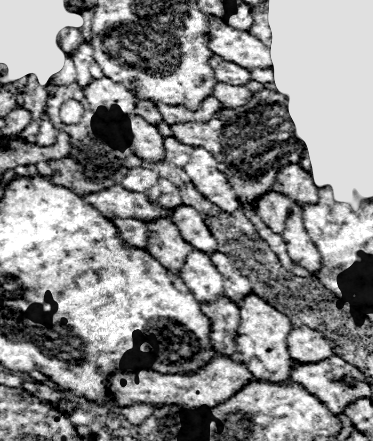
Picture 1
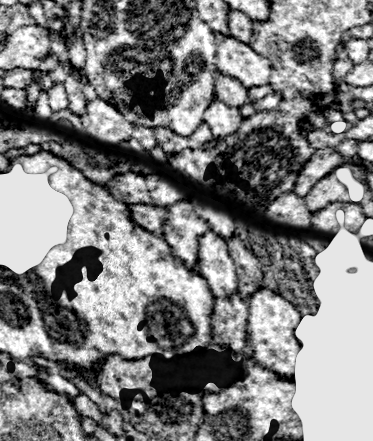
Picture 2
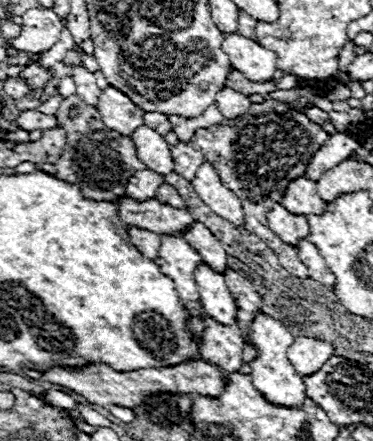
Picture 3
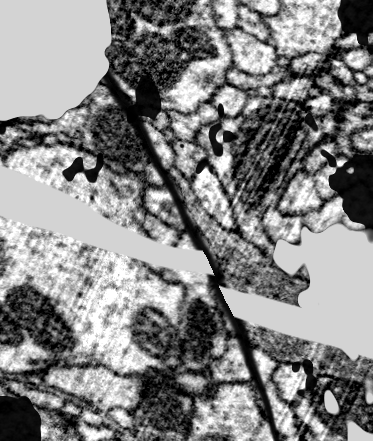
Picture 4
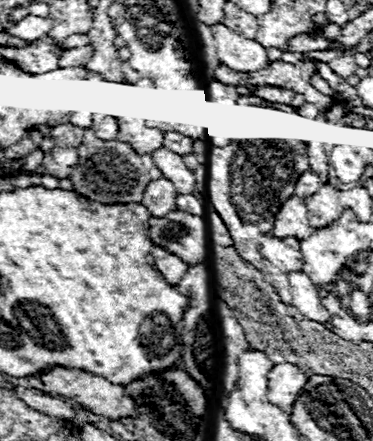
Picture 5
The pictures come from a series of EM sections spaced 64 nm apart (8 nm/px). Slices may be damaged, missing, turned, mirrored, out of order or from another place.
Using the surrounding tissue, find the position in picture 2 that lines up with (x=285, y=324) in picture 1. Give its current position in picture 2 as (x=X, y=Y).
(x=293, y=308)

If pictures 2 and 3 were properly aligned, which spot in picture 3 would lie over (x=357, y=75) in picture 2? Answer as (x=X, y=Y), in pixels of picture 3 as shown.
(x=363, y=62)

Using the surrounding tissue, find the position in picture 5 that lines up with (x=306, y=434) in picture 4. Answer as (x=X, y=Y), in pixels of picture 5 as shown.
(x=296, y=432)

